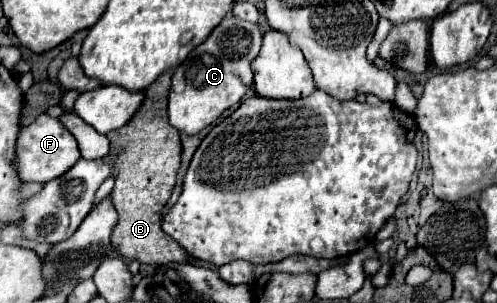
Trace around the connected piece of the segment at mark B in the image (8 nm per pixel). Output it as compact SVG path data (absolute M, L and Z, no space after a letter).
M166 71L146 89L146 99L132 121L124 127L108 133L110 151L118 151L114 163L116 185L112 189L112 203L118 211L118 225L112 233L112 247L124 259L138 259L140 263L172 263L190 261L190 255L172 237L162 231L162 209L168 203L176 173L180 167L180 133L168 123L168 93L170 93L170 73Z

